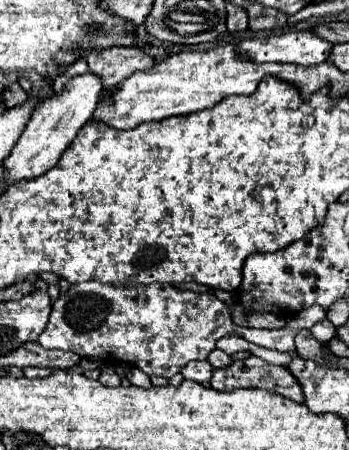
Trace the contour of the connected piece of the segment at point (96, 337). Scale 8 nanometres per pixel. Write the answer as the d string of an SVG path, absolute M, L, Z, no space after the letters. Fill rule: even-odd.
M80 282L72 284L64 294L60 294L52 304L50 320L44 328L44 332L38 336L38 342L46 348L60 348L70 350L78 354L80 358L98 358L98 360L110 360L110 364L124 364L124 366L136 366L144 370L148 376L162 376L172 378L178 374L188 362L192 360L206 360L208 354L216 348L216 342L226 334L240 334L252 344L272 348L278 352L292 352L294 348L294 336L300 330L312 328L316 322L326 318L326 312L320 310L320 306L310 306L300 310L294 318L288 320L288 324L280 330L258 330L258 328L242 328L236 326L230 318L228 306L218 300L212 292L190 292L190 290L178 290L172 284L168 290L164 290L162 282L154 284L102 284L102 282Z

